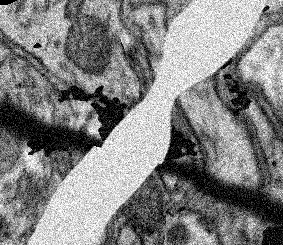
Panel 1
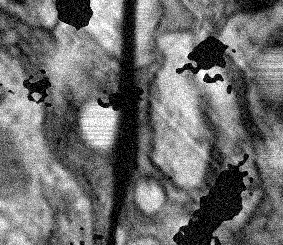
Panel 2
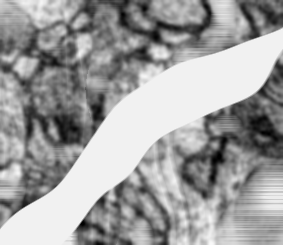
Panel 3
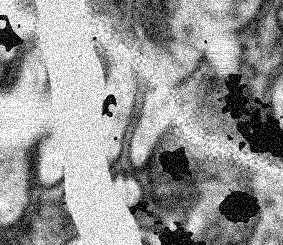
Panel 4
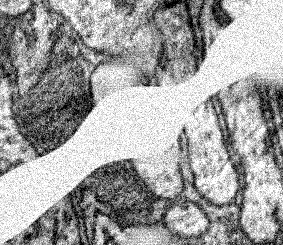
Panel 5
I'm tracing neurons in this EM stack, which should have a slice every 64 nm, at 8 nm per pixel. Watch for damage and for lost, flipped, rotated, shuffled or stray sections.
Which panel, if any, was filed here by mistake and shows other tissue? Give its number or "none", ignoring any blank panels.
3

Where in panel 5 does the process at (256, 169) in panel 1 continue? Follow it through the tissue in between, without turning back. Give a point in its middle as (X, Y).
(216, 179)

